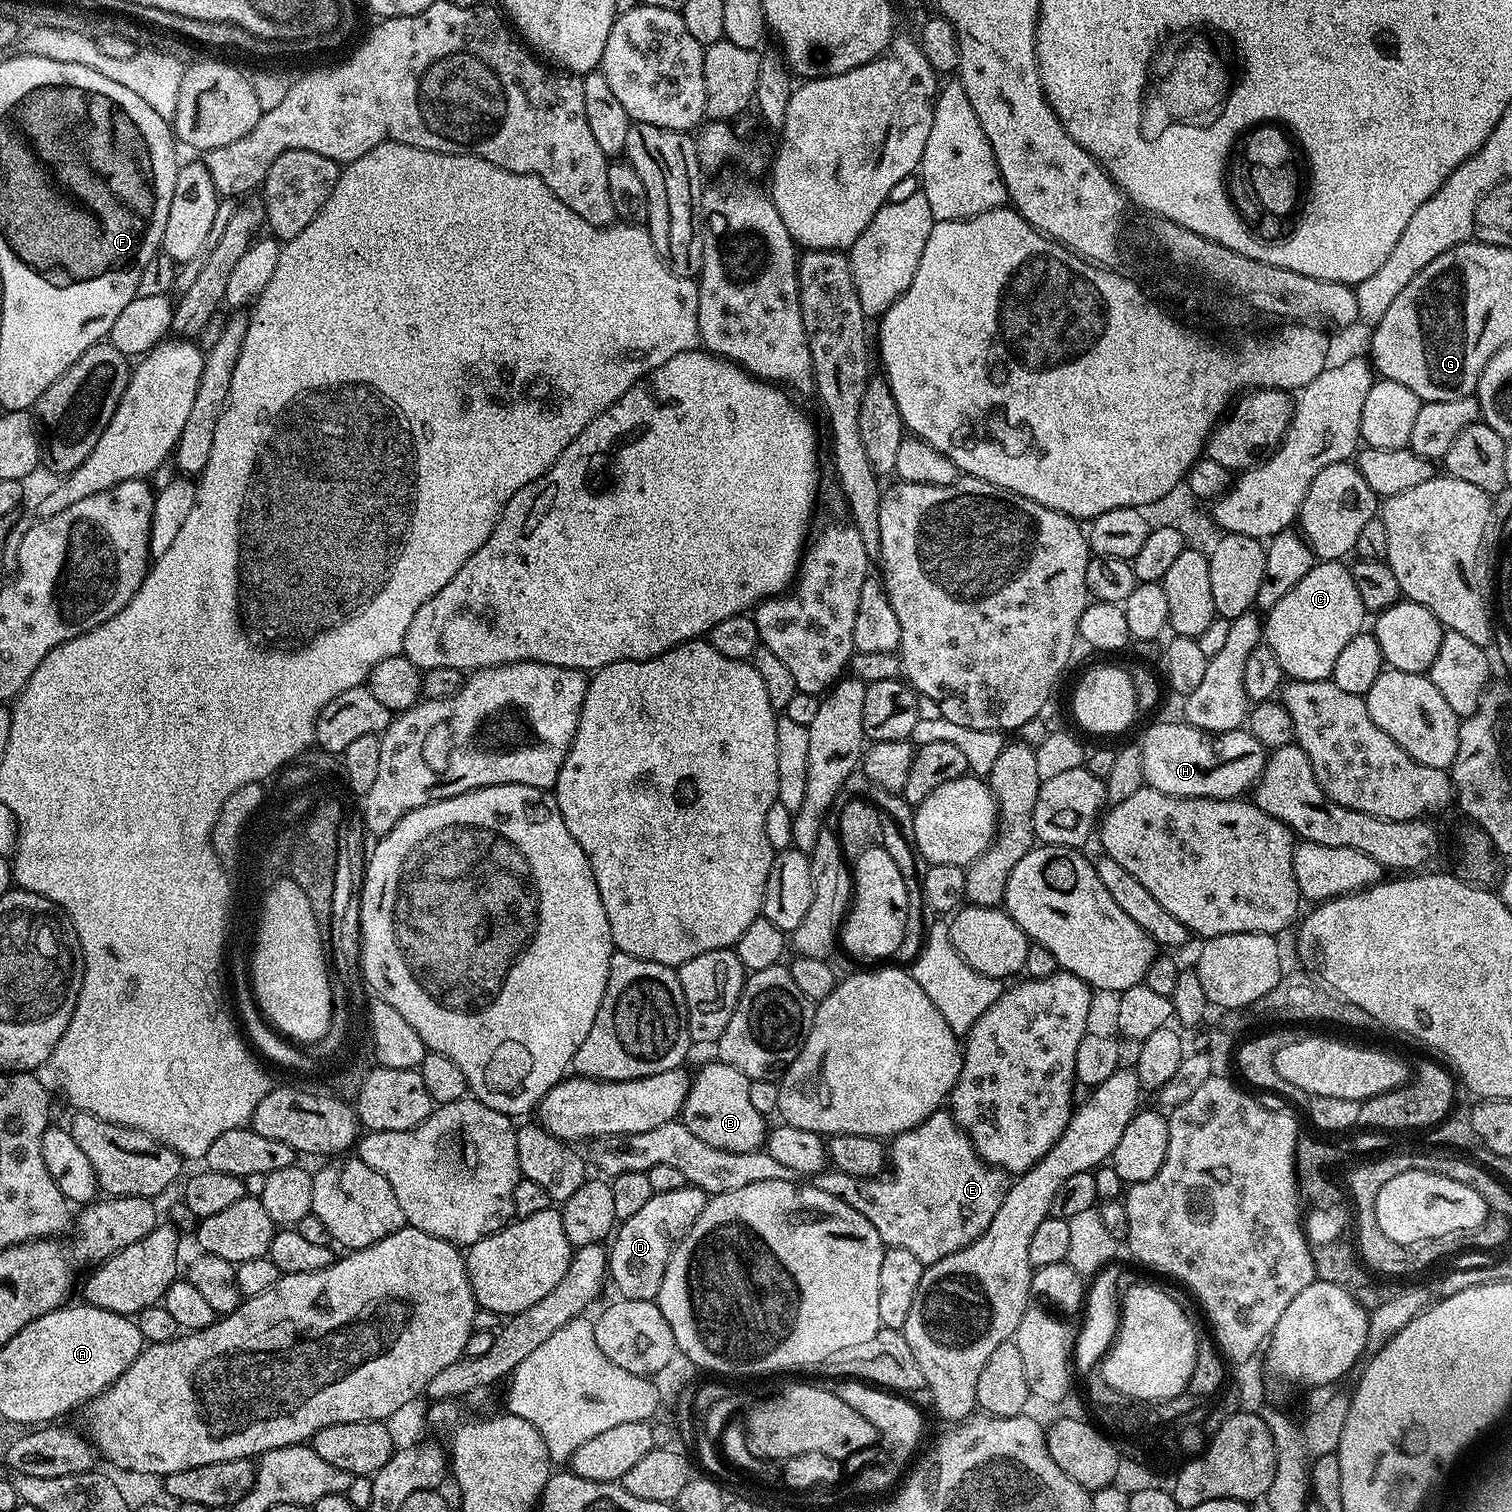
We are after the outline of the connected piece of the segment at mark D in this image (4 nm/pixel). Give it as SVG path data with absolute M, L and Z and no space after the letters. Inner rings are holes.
M691 1186L654 1192L650 1202L646 1202L646 1206L638 1210L638 1214L626 1218L615 1229L608 1248L608 1274L610 1284L620 1291L617 1293L623 1299L656 1299L657 1294L660 1293L668 1260L678 1240L677 1233L681 1231L680 1220L684 1220L685 1225L693 1224L708 1205L709 1199L708 1193L703 1192L701 1188Z

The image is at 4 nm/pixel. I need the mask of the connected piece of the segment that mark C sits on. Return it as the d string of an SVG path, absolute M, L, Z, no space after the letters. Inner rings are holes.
M1339 560L1318 562L1273 608L1267 609L1262 636L1274 650L1278 666L1292 680L1330 680L1334 662L1346 642L1365 627L1366 613L1362 598L1354 587L1351 567ZM1268 616L1268 620L1267 620Z

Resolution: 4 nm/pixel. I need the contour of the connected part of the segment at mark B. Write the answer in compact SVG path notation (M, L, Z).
M723 1062L704 1064L691 1077L684 1102L682 1123L710 1146L727 1152L755 1152L766 1140L766 1117L750 1102L748 1077Z

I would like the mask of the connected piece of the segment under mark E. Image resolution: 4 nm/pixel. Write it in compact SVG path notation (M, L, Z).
M948 1110L930 1114L918 1126L891 1137L886 1148L886 1168L874 1176L851 1176L846 1172L825 1170L811 1177L810 1183L813 1188L858 1210L858 1214L878 1230L878 1238L882 1238L885 1246L910 1250L910 1254L926 1266L973 1244L988 1229L990 1222L994 1222L994 1214L998 1214L998 1206L1002 1206L1010 1183L1009 1173L984 1163Z

